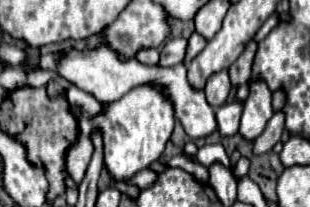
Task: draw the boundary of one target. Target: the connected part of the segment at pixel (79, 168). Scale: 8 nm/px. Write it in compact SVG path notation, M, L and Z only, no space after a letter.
M79 136L79 140L69 148L67 154L67 172L75 182L81 182L85 176L85 170L89 166L93 154L93 144L87 136Z

